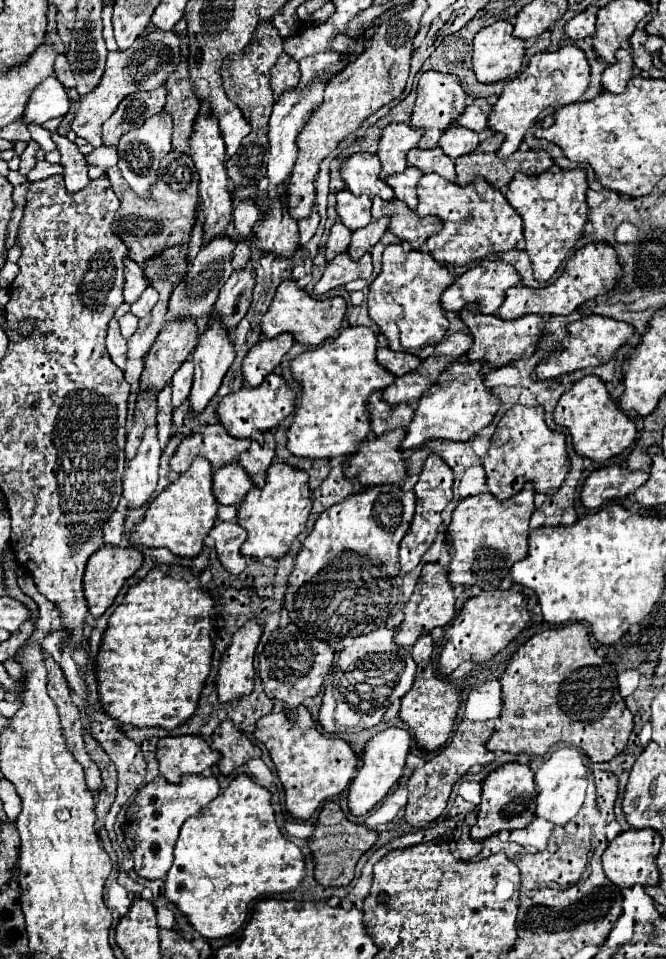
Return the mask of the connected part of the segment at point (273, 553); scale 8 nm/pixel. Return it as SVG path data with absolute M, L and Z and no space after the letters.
M272 462L266 474L266 486L252 488L238 506L238 524L248 534L240 552L256 560L278 560L286 556L292 548L292 542L302 534L310 508L312 492L308 488L306 472L292 468L284 462Z

